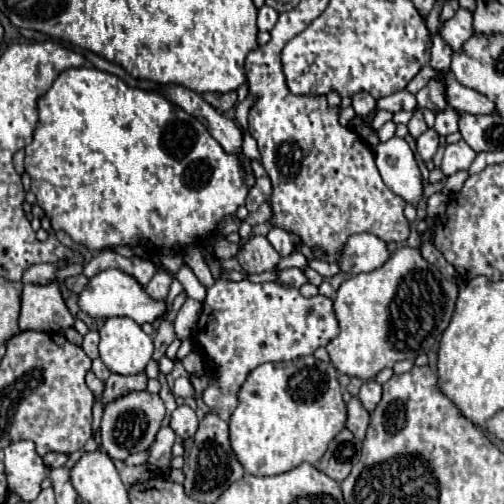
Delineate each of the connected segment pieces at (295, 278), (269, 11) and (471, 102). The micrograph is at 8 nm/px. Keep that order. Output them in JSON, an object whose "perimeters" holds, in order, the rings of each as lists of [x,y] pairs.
{"perimeters":[[[[299,268],[277,270],[277,274],[279,274],[279,284],[283,284],[283,286],[293,286],[293,288],[299,288],[299,286],[307,284],[307,276],[305,276]]],[[[263,6],[263,8],[257,12],[257,28],[259,28],[259,32],[269,32],[269,30],[275,26],[277,18],[279,18],[279,14],[277,14],[273,8]]],[[[453,76],[445,78],[445,86],[447,100],[455,110],[467,114],[495,114],[495,104],[489,98],[479,92],[469,92],[469,88],[461,86]]]]}

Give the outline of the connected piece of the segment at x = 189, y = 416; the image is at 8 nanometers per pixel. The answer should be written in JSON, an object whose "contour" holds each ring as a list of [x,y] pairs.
{"contour":[[[187,404],[177,406],[175,412],[171,414],[171,428],[179,438],[191,438],[197,432],[197,426],[199,426],[197,414]]]}

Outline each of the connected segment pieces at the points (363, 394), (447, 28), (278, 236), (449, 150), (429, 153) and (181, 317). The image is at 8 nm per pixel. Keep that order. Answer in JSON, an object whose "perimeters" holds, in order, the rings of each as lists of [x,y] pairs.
{"perimeters":[[[[367,380],[367,382],[363,382],[363,386],[361,386],[357,398],[359,398],[361,404],[365,406],[365,410],[373,412],[373,408],[375,408],[377,402],[381,400],[381,384],[377,384],[375,380]]],[[[459,8],[453,18],[443,22],[439,34],[453,48],[453,52],[459,52],[461,46],[473,36],[473,12]]],[[[271,228],[267,234],[267,240],[273,244],[273,248],[281,254],[281,256],[289,256],[295,246],[293,246],[293,238],[289,232],[281,230],[281,228]]],[[[461,140],[457,144],[447,144],[443,160],[441,160],[441,172],[445,176],[451,176],[459,170],[469,170],[475,156],[477,156],[477,152],[471,146],[465,146],[465,140]]],[[[427,130],[417,138],[417,154],[423,162],[431,160],[439,148],[439,136],[435,130]]],[[[187,298],[187,302],[181,306],[177,318],[175,318],[175,332],[177,338],[187,338],[197,332],[197,324],[201,312],[201,302]]]]}

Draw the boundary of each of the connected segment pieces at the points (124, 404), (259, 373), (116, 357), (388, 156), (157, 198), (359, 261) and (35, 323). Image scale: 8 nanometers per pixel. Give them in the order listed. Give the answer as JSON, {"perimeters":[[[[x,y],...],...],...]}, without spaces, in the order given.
{"perimeters":[[[[145,390],[137,392],[137,394],[127,394],[125,398],[111,402],[109,406],[105,406],[103,422],[101,422],[103,450],[111,458],[117,458],[117,460],[125,460],[129,454],[147,450],[153,444],[157,430],[161,428],[163,416],[165,416],[165,406],[159,398],[159,394],[149,394]]],[[[313,356],[287,364],[267,362],[251,370],[237,392],[239,404],[229,418],[229,440],[241,466],[255,476],[275,476],[303,462],[315,464],[337,430],[345,428],[347,410],[341,394],[337,370]]],[[[109,318],[99,330],[99,354],[109,372],[133,376],[145,370],[153,356],[153,340],[131,318]]],[[[393,136],[391,140],[377,144],[373,148],[373,154],[383,182],[407,204],[417,206],[423,196],[423,180],[415,162],[415,154],[407,142]]],[[[69,68],[59,74],[59,78],[53,82],[49,92],[39,98],[39,122],[33,134],[33,142],[25,148],[25,170],[31,176],[31,190],[37,196],[37,204],[43,208],[45,216],[51,220],[53,230],[65,230],[75,244],[85,246],[91,252],[97,252],[101,248],[111,248],[111,246],[143,246],[151,252],[159,252],[163,248],[169,250],[179,250],[183,252],[189,246],[201,246],[211,232],[217,230],[217,224],[225,216],[233,216],[239,206],[245,204],[247,198],[247,184],[245,184],[245,170],[241,168],[245,158],[243,154],[233,154],[229,156],[221,144],[205,130],[205,126],[185,114],[181,108],[173,106],[167,98],[161,98],[157,92],[147,92],[135,86],[129,86],[123,82],[119,76],[97,70],[97,68]]],[[[353,234],[339,252],[337,264],[341,272],[361,274],[383,266],[385,258],[389,258],[385,242],[373,234]]],[[[57,282],[49,286],[33,286],[33,284],[23,286],[21,314],[19,314],[21,330],[57,332],[73,324],[75,318],[69,314]]]]}

